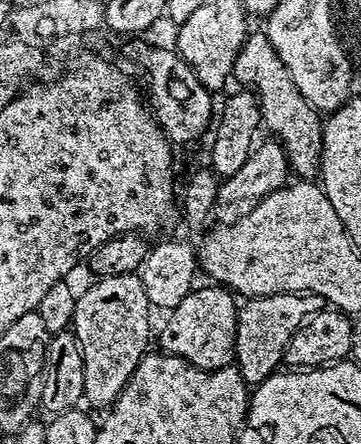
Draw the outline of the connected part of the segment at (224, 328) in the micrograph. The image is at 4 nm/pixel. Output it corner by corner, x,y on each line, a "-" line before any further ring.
208,283
205,289
193,288
182,303
165,316
168,318
160,329
159,348
199,369
211,371
229,368
236,357
237,312
237,298
229,290
212,283

